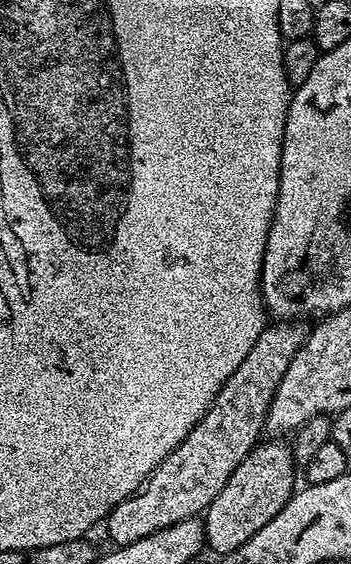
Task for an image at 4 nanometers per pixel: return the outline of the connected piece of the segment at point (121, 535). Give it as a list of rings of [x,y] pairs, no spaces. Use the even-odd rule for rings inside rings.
[[[274,323],[262,331],[260,338],[256,338],[252,350],[248,350],[248,358],[244,358],[244,362],[236,366],[234,373],[224,382],[224,386],[210,403],[209,410],[198,419],[192,431],[160,461],[155,472],[133,496],[120,501],[110,511],[110,515],[104,521],[104,527],[107,534],[115,540],[113,542],[115,545],[140,542],[140,538],[148,538],[168,526],[205,513],[206,507],[214,501],[216,494],[224,490],[224,482],[232,478],[236,466],[240,466],[240,462],[244,462],[244,458],[252,451],[254,445],[259,443],[261,436],[258,435],[263,435],[266,415],[280,386],[280,380],[284,378],[284,370],[288,370],[292,358],[298,353],[308,335],[307,325]]]

